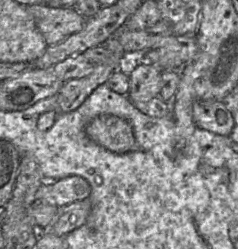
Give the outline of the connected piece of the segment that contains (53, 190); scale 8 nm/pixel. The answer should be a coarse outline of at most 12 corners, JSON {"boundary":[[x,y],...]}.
{"boundary":[[72,175],[44,181],[36,202],[63,207],[91,193],[89,183]]}

